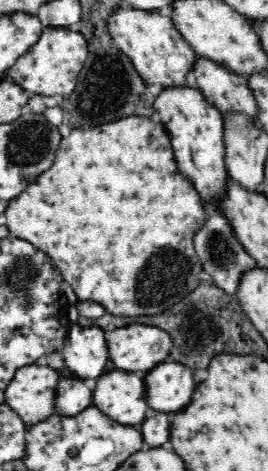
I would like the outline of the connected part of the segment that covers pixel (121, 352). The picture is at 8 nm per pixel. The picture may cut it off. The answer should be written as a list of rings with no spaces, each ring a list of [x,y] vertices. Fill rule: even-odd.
[[[130,325],[106,333],[110,363],[122,371],[148,373],[158,363],[164,363],[172,349],[172,339],[166,331],[144,325]]]

